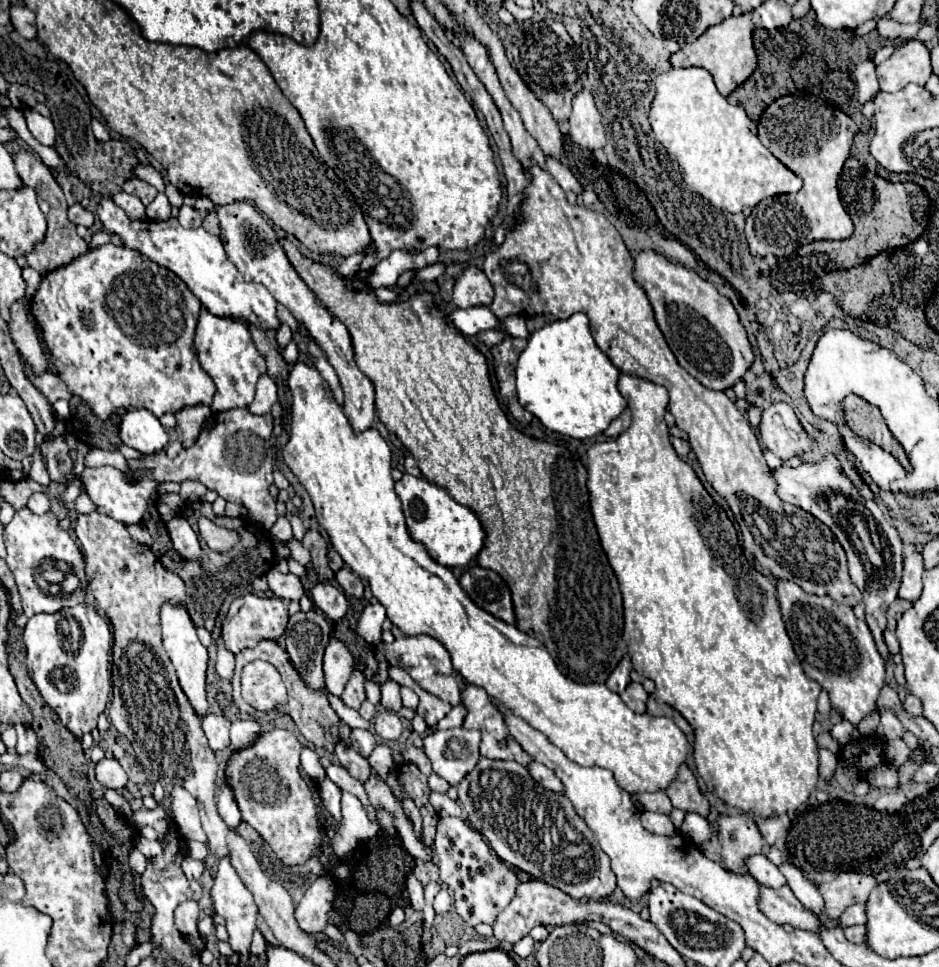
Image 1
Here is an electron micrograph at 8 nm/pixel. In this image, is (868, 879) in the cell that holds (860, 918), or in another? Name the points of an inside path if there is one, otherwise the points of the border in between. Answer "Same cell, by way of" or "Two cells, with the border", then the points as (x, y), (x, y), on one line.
Two cells, with the border (839, 919), (840, 916), (842, 916), (842, 914), (844, 914), (844, 912), (850, 906), (853, 906), (854, 904), (866, 905)

